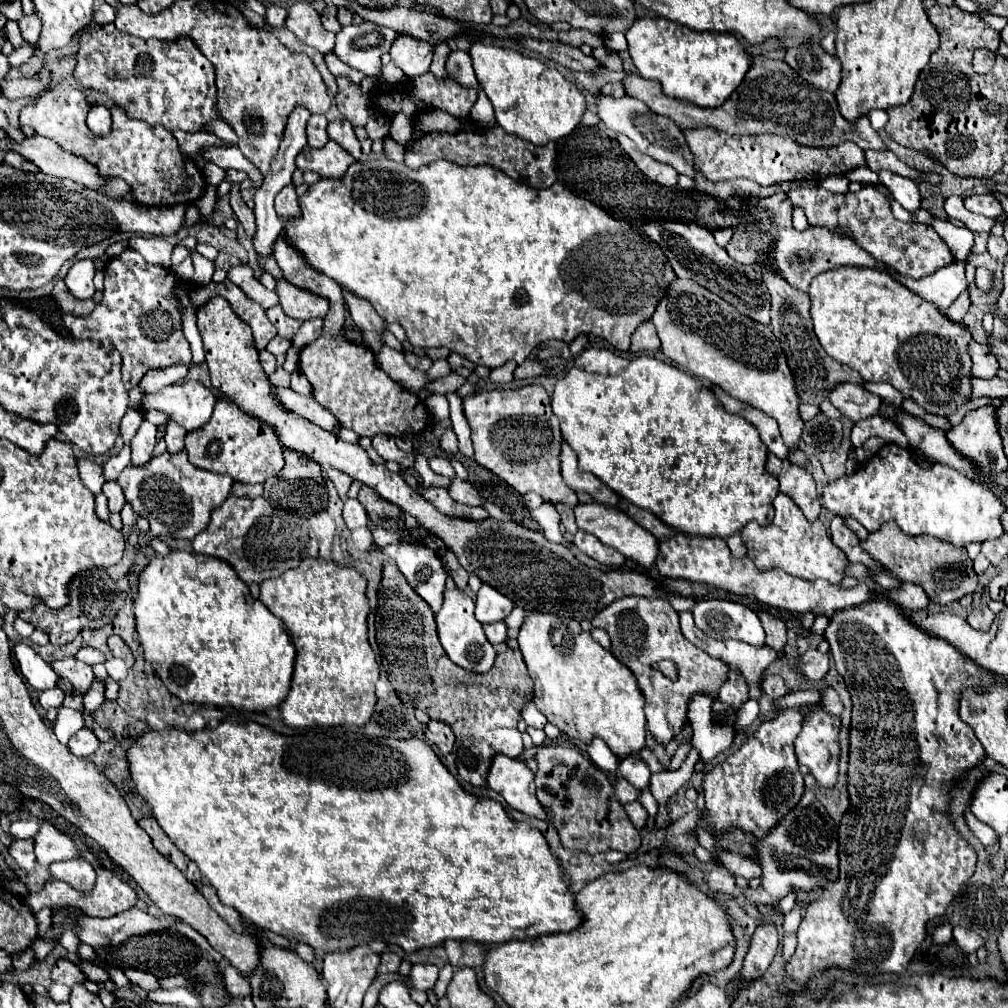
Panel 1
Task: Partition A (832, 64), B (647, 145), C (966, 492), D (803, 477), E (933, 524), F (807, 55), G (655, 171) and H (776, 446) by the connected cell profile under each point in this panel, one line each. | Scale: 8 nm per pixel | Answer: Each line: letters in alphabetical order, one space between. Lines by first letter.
A F
B
C E
D
G
H

